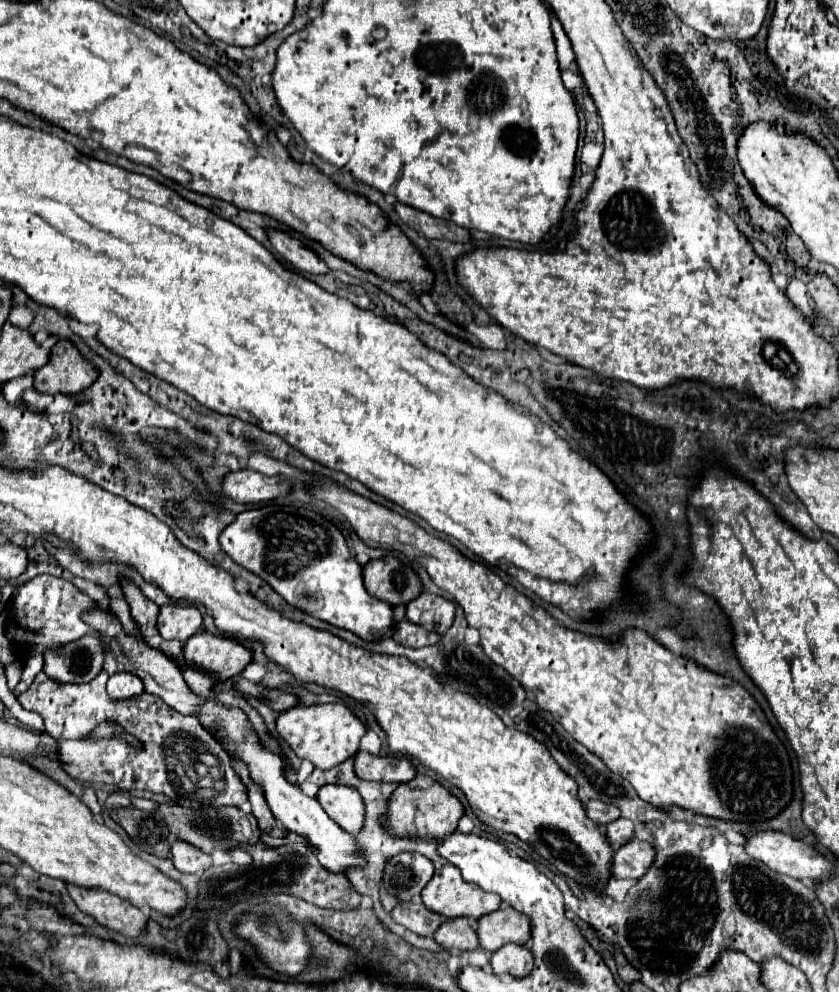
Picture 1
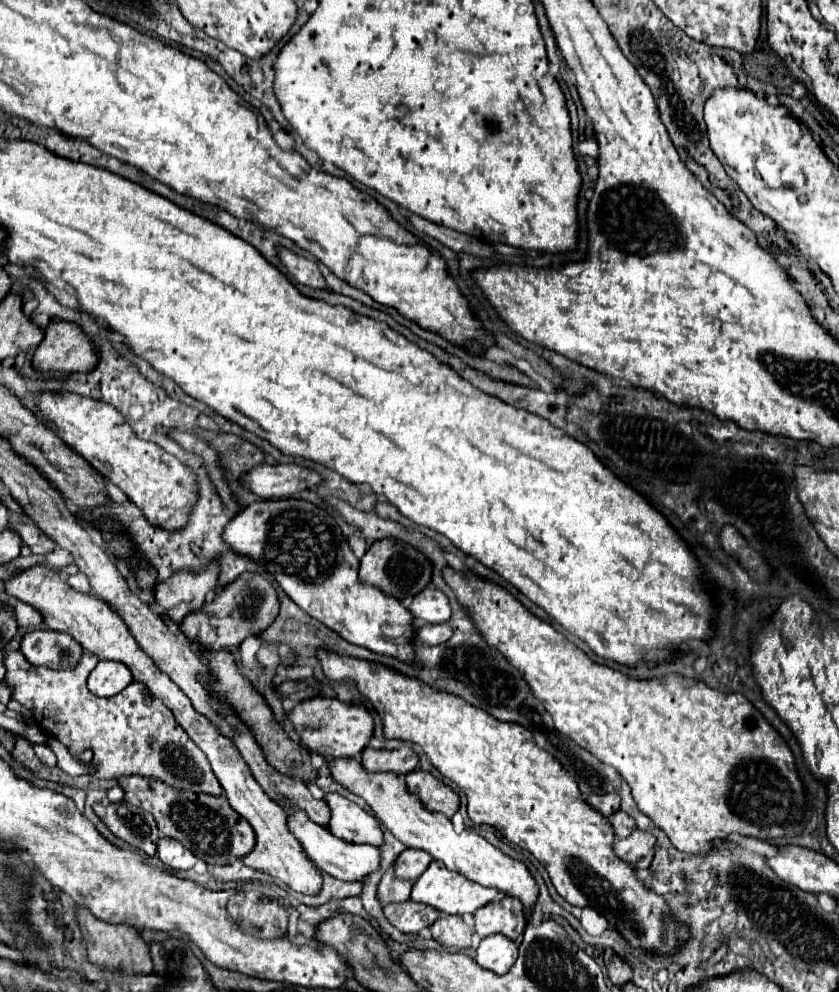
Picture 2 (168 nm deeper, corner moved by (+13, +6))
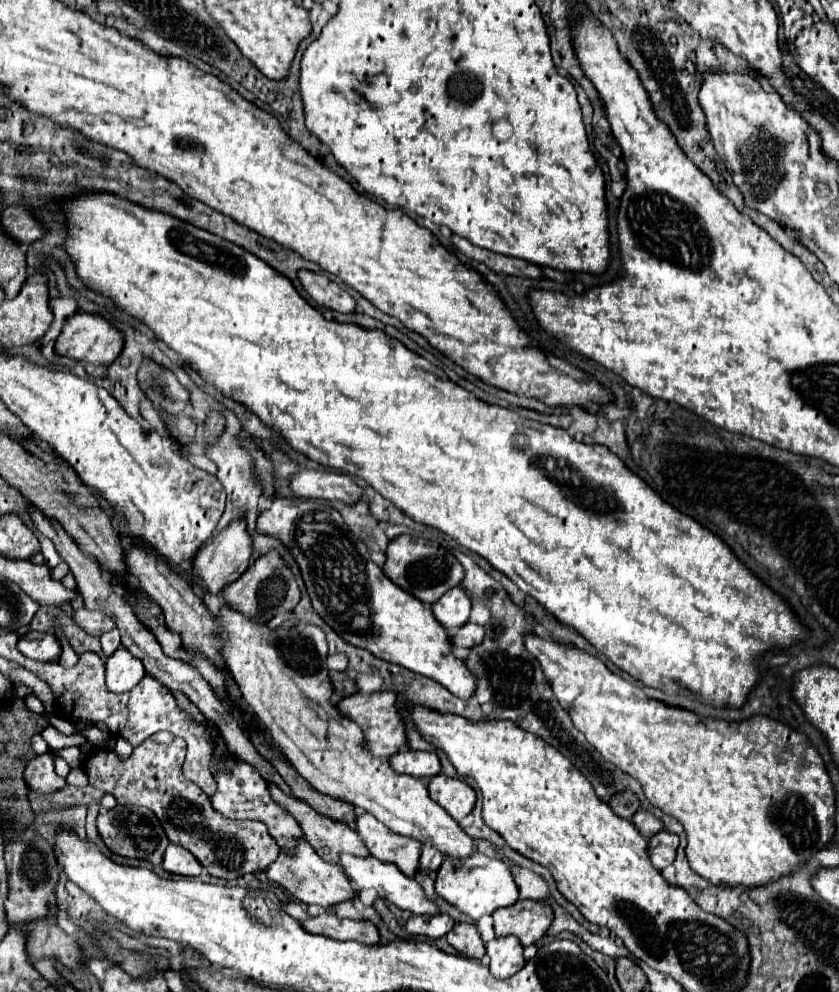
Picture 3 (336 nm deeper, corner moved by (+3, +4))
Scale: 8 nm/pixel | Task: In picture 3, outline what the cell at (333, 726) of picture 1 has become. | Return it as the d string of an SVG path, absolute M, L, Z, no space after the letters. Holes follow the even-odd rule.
M378 691L372 695L350 695L350 697L344 697L342 701L336 703L338 713L346 715L350 721L354 721L362 727L364 749L370 751L378 759L388 759L406 743L404 723L396 711L394 701L396 701L396 695L392 691Z

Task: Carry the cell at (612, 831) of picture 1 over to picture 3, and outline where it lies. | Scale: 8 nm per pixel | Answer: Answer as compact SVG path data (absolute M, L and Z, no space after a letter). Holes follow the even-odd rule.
M638 809L632 817L632 823L636 825L636 829L640 831L640 835L644 839L650 839L652 835L656 835L660 829L662 829L662 823L650 813L650 811L644 811L644 809Z

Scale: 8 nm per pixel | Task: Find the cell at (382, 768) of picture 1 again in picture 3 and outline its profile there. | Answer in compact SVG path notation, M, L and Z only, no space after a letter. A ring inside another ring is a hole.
M398 751L390 757L390 765L396 773L412 777L434 777L440 771L438 755L432 751Z

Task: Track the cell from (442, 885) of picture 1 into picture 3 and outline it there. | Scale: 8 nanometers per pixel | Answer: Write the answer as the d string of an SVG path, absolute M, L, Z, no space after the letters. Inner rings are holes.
M476 853L466 861L444 859L434 883L434 891L438 897L448 901L474 921L478 921L482 915L492 915L494 909L508 907L518 899L518 887L510 869L500 859L490 859L482 853Z

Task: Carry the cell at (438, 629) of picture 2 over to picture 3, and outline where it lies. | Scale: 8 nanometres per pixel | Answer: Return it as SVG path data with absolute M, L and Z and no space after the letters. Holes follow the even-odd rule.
M468 621L454 635L450 635L450 643L452 643L452 647L474 647L482 641L482 637L484 637L484 627Z

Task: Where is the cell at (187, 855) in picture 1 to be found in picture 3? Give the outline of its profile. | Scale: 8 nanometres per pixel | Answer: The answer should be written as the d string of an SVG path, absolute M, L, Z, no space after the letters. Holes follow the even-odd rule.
M174 843L168 845L162 865L166 871L176 873L176 875L184 875L184 877L198 877L202 873L200 861L190 851L186 851L184 847L178 847Z

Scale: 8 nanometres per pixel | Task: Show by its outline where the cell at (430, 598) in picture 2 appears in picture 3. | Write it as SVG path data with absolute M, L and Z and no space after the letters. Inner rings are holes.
M454 587L452 591L446 591L432 605L432 613L446 631L452 631L456 627L462 627L468 621L468 617L470 617L470 599L468 599L464 589Z

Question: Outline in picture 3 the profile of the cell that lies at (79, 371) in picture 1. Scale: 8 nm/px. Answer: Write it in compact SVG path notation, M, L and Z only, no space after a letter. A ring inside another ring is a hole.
M74 313L64 323L64 327L56 339L54 351L56 351L56 355L64 355L74 361L86 361L92 365L106 367L108 363L112 363L116 359L116 355L120 355L122 345L124 345L124 337L106 319L102 319L98 315L90 315L90 313Z

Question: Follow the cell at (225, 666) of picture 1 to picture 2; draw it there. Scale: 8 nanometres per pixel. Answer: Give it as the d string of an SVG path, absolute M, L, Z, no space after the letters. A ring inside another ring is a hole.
M242 573L236 581L228 583L224 589L218 589L216 597L204 605L202 609L212 609L212 619L198 617L198 613L190 613L180 625L182 633L190 637L192 641L200 641L202 647L208 649L232 649L234 645L240 645L248 635L262 633L278 615L278 593L274 583L268 577L262 577L258 573Z

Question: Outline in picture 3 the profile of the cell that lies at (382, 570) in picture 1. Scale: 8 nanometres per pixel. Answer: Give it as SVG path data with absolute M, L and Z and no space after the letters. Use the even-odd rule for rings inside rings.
M400 535L388 543L386 563L382 571L394 585L398 585L400 589L408 591L410 595L414 595L416 599L428 605L436 603L440 595L456 587L464 577L462 565L456 561L456 557L450 551L440 547L438 543L432 543L426 539L414 539L410 535Z

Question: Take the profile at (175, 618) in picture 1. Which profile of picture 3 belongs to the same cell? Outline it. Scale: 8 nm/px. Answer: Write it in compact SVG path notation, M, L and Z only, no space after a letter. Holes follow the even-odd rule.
M230 523L208 547L202 547L192 561L192 575L204 585L206 595L218 595L222 587L234 583L252 561L252 539L246 533L244 523Z

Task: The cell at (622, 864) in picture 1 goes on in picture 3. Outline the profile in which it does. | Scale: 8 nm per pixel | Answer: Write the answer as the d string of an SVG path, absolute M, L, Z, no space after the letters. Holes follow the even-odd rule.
M658 831L650 841L648 841L648 857L650 861L656 865L656 869L664 869L668 865L672 865L674 857L676 857L676 847L678 847L680 839L668 831Z

